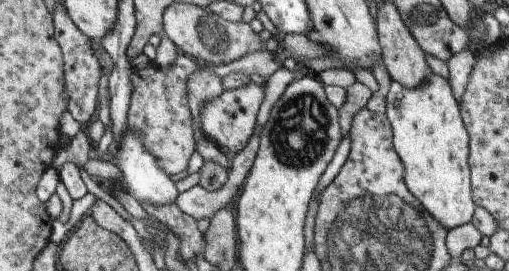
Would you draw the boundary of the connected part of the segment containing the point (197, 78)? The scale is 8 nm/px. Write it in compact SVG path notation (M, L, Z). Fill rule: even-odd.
M211 65L207 67L199 67L189 79L187 79L187 89L189 89L189 107L192 113L192 119L195 125L203 132L201 121L199 121L199 113L201 107L211 99L219 97L223 93L224 85L222 79L219 79Z

